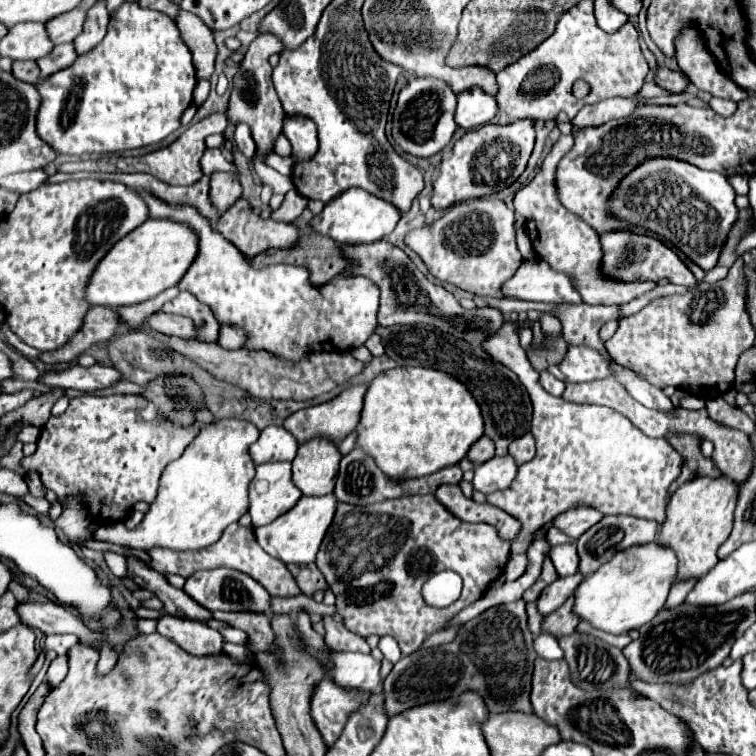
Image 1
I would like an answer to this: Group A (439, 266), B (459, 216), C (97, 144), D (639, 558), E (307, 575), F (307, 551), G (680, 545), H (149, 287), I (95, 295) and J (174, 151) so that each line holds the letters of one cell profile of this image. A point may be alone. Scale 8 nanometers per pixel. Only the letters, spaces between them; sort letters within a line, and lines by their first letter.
A B
C
D
E
F
G
H I
J

